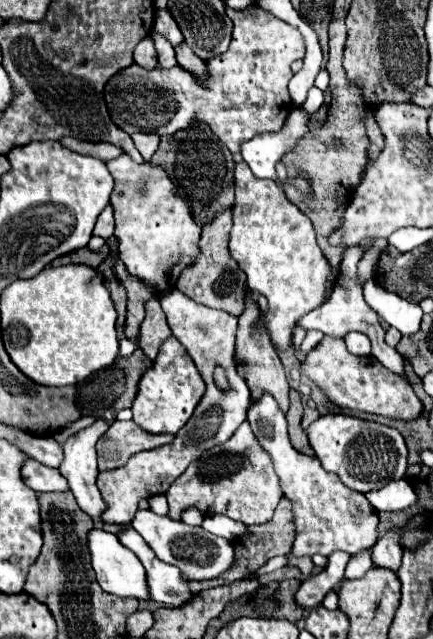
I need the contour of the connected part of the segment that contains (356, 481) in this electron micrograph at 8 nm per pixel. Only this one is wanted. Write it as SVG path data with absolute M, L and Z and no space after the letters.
M323 415L307 427L309 443L325 471L333 471L355 491L373 491L387 481L401 479L407 471L407 447L393 427L349 415Z

